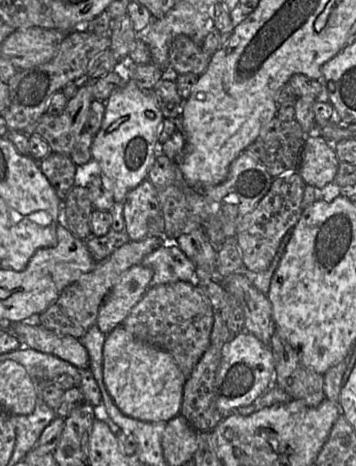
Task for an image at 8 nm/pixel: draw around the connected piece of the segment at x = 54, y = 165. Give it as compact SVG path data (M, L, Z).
M50 152L39 162L43 174L47 177L58 197L64 201L74 186L74 177L77 165L70 155Z

